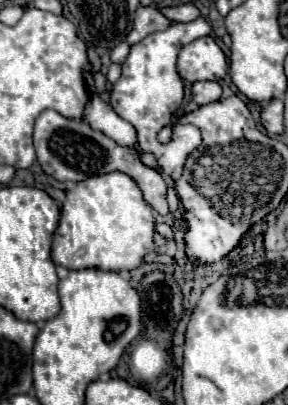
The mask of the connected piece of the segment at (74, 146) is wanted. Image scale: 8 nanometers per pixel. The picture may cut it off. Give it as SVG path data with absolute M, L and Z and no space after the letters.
M52 109L44 111L36 119L36 125L34 125L34 147L36 147L40 167L48 175L52 175L54 179L58 179L58 181L82 181L84 175L92 177L92 175L104 175L104 173L110 173L110 171L122 171L138 183L138 187L144 193L144 199L150 203L150 207L158 215L162 215L162 217L168 215L166 183L164 183L162 175L158 171L150 169L150 167L144 167L138 159L136 149L120 147L110 137L90 129L84 121L66 119Z

